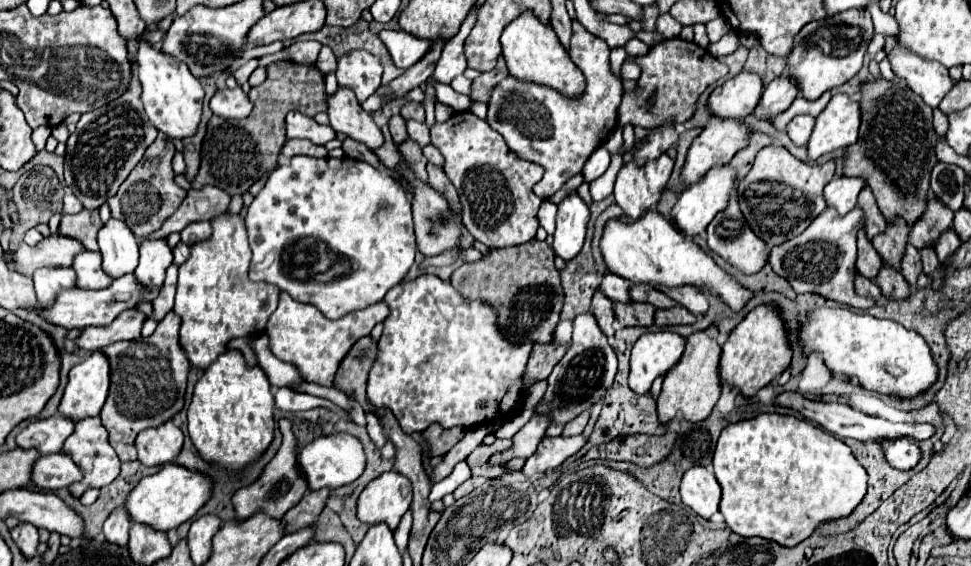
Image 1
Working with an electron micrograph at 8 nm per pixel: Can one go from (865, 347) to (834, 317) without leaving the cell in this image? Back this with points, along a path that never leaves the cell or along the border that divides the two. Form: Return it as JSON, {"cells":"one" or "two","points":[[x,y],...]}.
{"cells":"one","points":[[851,331]]}

